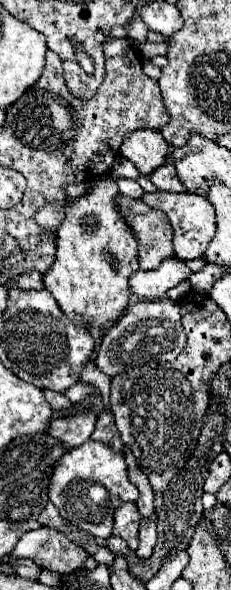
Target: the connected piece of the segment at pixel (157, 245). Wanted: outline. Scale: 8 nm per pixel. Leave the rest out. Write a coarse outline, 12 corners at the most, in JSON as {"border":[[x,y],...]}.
{"border":[[119,196],[139,240],[139,264],[155,270],[173,256],[173,230],[165,212]]}

